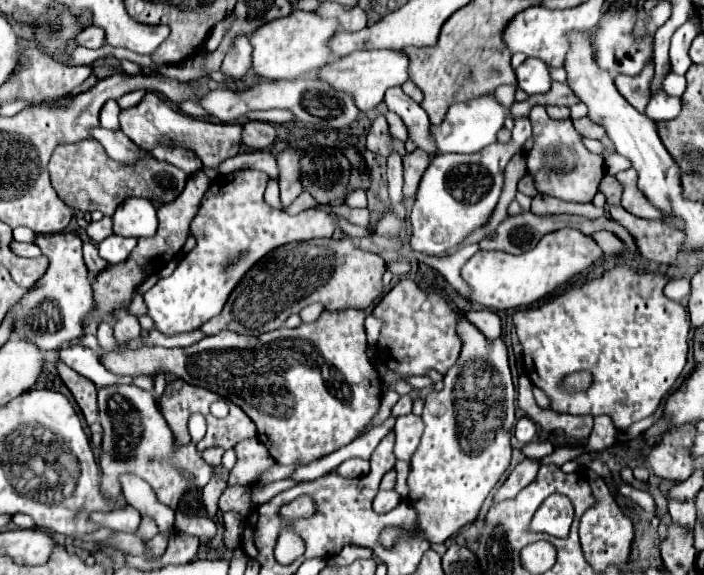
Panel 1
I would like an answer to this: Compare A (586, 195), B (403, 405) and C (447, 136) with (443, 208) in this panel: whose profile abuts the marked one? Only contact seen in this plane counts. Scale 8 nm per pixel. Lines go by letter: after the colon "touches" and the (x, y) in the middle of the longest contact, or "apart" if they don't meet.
A: touches (531, 126)
B: apart
C: touches (467, 153)

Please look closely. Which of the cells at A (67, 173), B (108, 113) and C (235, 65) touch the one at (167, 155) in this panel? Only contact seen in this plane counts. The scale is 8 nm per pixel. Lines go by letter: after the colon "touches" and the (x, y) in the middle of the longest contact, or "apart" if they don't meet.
A: touches (168, 162)
B: apart
C: apart

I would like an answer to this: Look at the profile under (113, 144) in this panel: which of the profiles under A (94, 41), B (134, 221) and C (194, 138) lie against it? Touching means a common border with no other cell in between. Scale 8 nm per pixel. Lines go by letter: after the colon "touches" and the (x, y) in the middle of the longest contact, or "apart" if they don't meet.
A: apart
B: apart
C: touches (133, 141)

